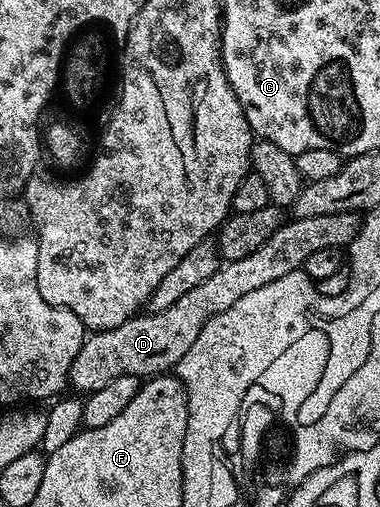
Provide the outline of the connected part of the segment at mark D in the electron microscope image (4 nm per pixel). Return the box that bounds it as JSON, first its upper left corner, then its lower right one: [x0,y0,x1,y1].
[69,211,360,393]

